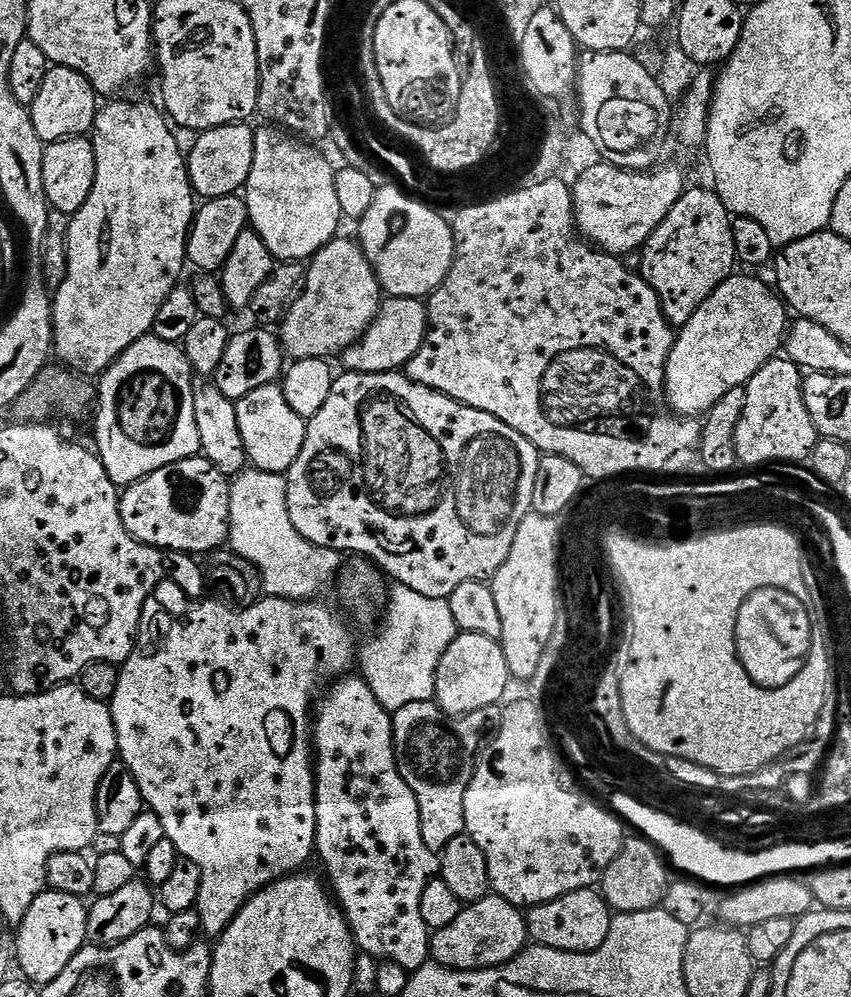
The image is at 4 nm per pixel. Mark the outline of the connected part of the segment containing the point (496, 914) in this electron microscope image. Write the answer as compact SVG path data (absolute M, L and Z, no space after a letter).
M489 894L476 904L470 904L460 909L460 916L450 922L450 926L437 928L430 936L430 956L435 963L443 968L451 968L453 972L481 972L488 968L501 968L515 960L529 943L528 922L525 913L515 908L506 898Z

